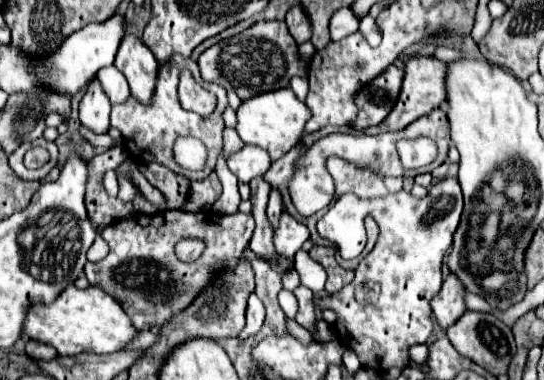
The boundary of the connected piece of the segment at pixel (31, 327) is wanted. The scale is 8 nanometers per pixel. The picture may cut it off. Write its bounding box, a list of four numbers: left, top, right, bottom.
[23,285,137,355]

